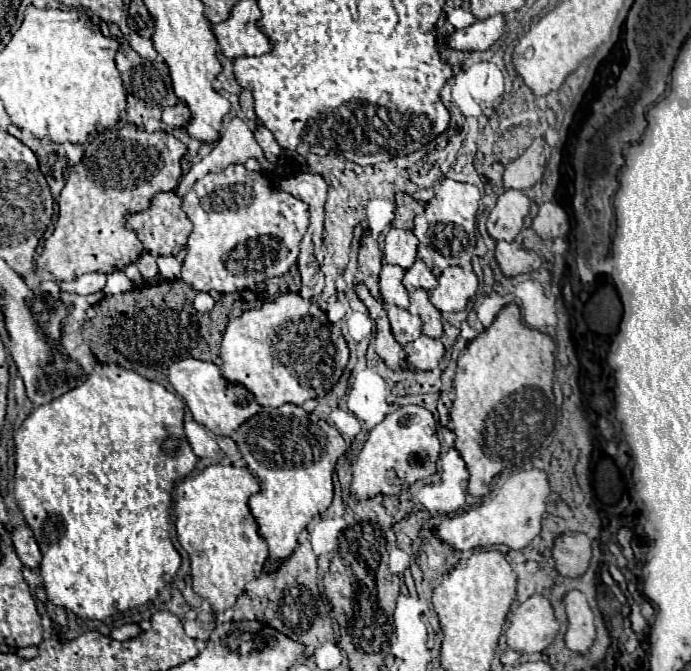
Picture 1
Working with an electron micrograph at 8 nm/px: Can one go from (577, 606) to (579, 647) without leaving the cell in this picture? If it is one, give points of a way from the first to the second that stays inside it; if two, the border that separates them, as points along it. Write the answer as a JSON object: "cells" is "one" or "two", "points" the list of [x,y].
{"cells":"one","points":[[578,627]]}

